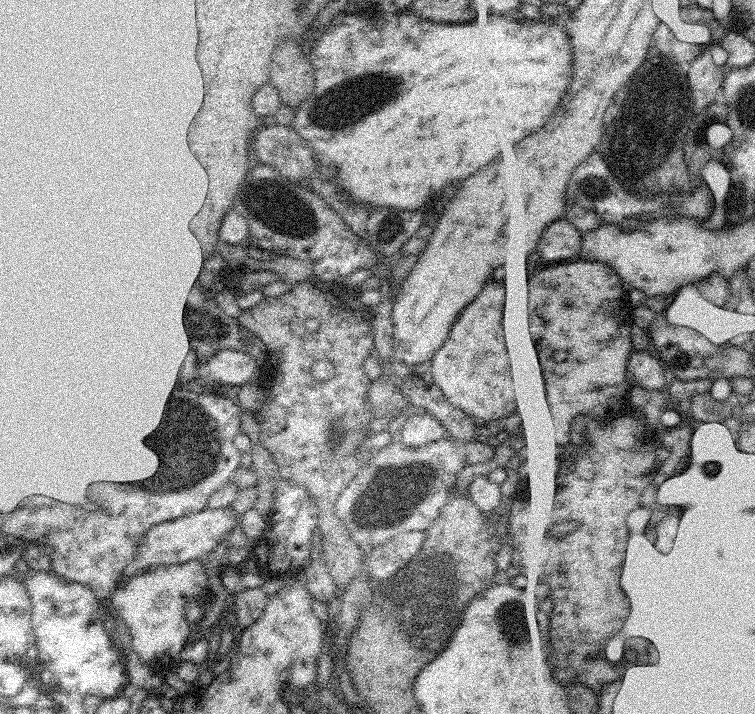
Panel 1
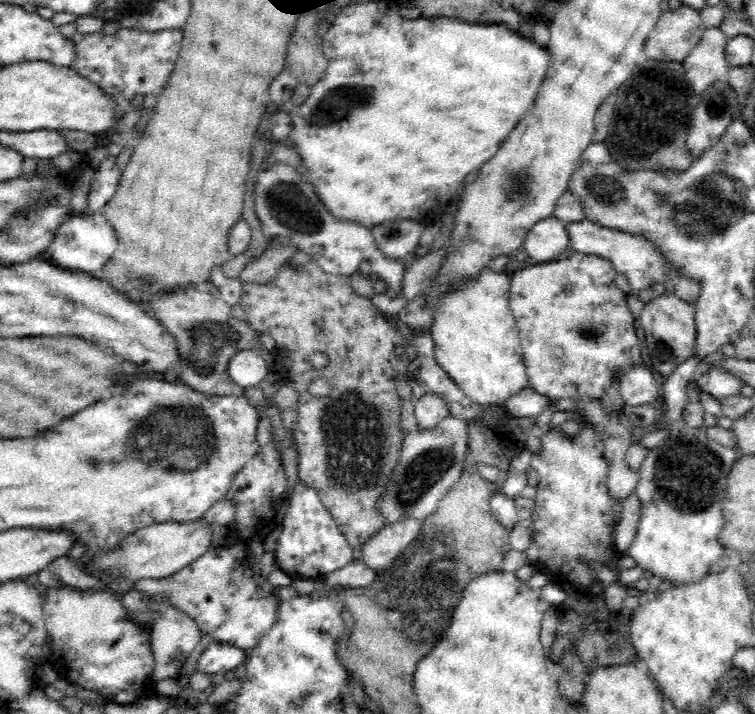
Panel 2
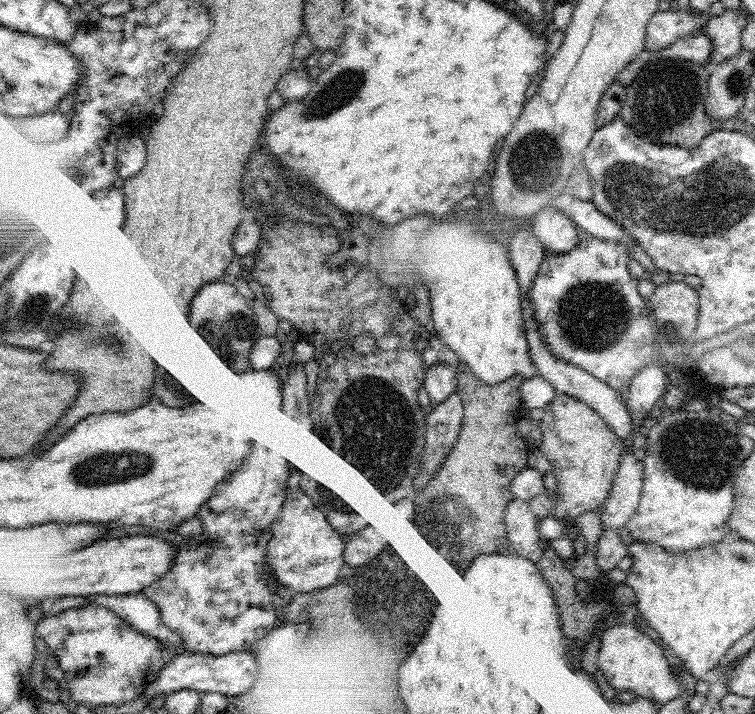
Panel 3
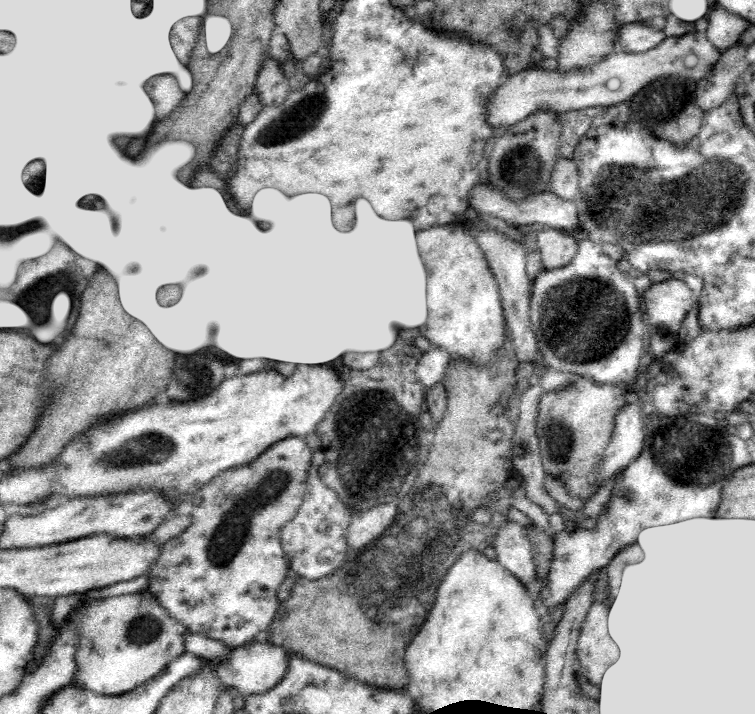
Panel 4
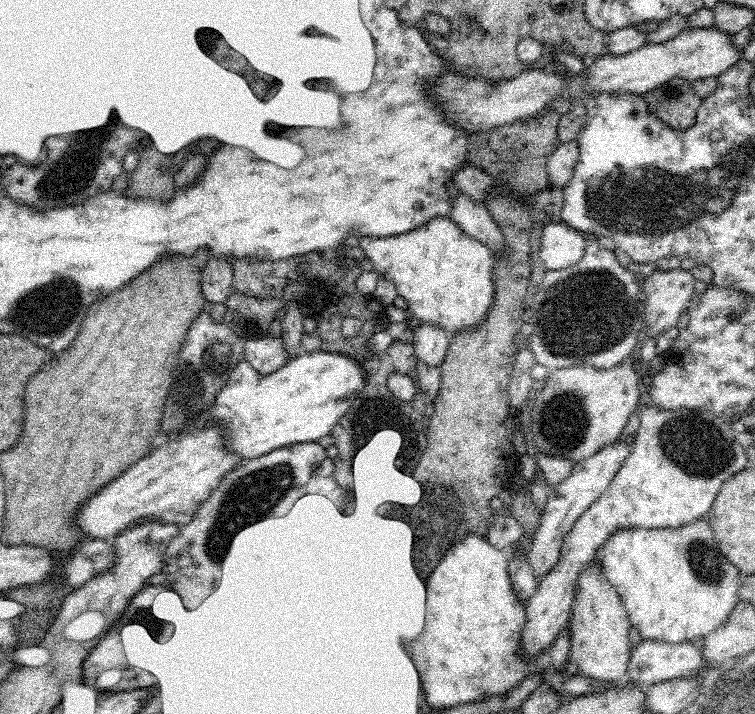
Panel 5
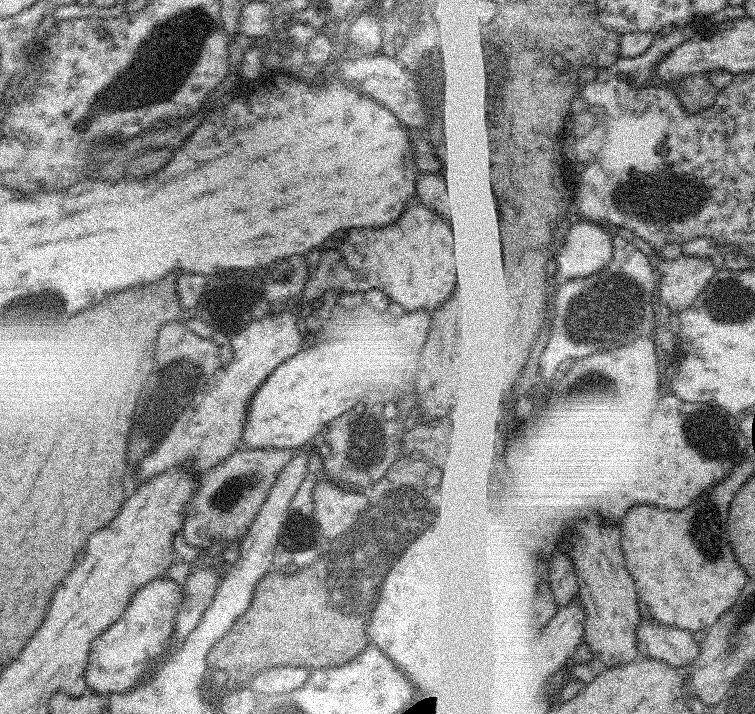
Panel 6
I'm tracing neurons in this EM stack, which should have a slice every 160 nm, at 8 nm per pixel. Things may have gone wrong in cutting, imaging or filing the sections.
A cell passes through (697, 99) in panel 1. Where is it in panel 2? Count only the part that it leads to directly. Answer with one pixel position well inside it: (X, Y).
(707, 63)

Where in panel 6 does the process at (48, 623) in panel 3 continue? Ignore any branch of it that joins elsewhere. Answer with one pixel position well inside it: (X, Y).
(126, 656)

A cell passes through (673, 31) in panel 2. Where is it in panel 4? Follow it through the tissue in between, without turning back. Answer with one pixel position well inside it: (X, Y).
(636, 38)

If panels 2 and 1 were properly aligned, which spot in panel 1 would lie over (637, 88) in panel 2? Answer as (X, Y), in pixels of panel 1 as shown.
(641, 88)

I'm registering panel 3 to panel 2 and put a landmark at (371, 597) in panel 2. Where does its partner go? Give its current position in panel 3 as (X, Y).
(361, 607)

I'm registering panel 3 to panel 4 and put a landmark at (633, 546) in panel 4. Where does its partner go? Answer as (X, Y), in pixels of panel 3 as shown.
(647, 532)

